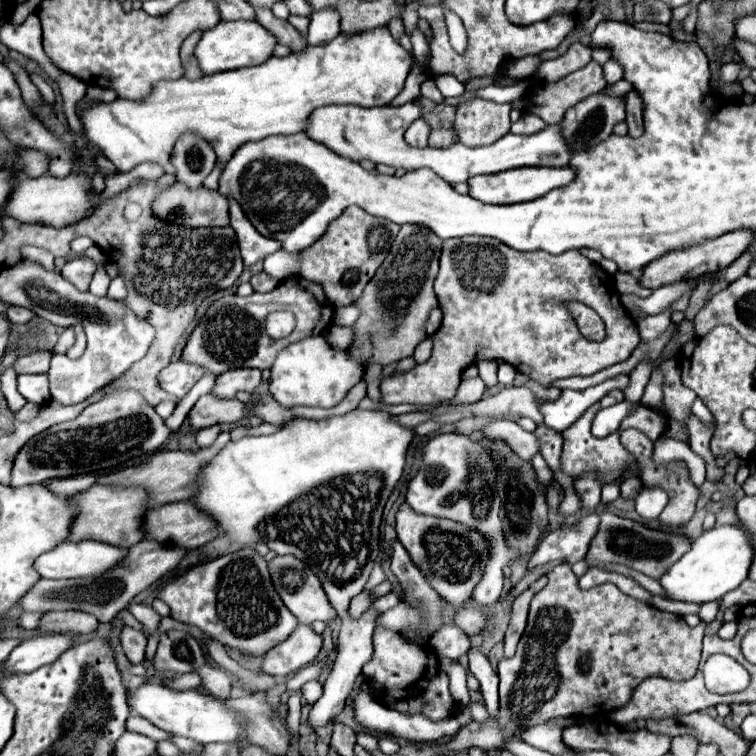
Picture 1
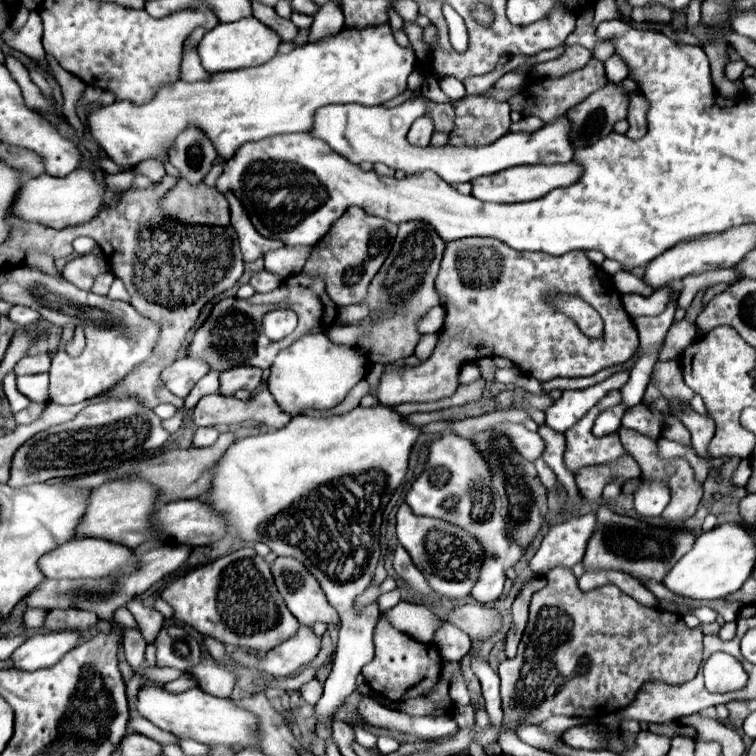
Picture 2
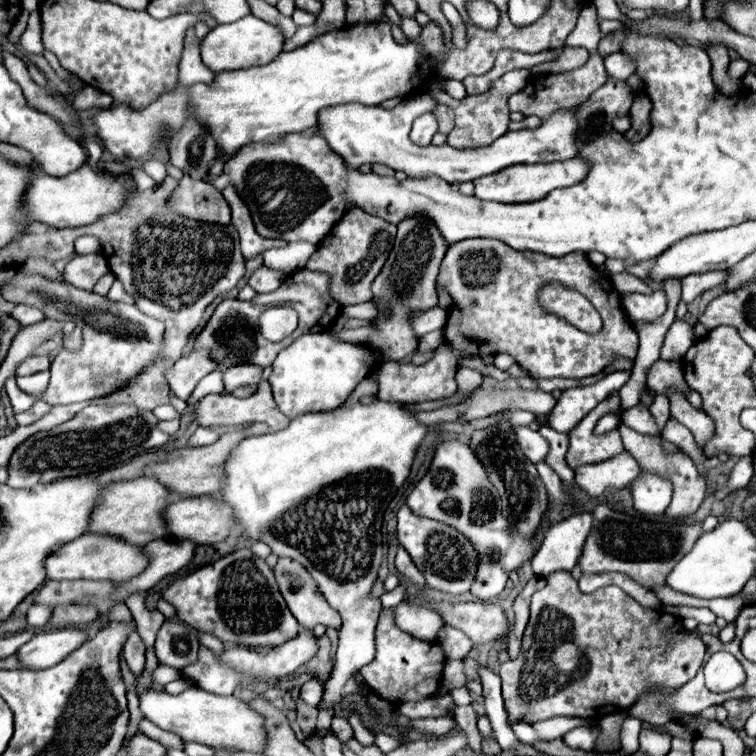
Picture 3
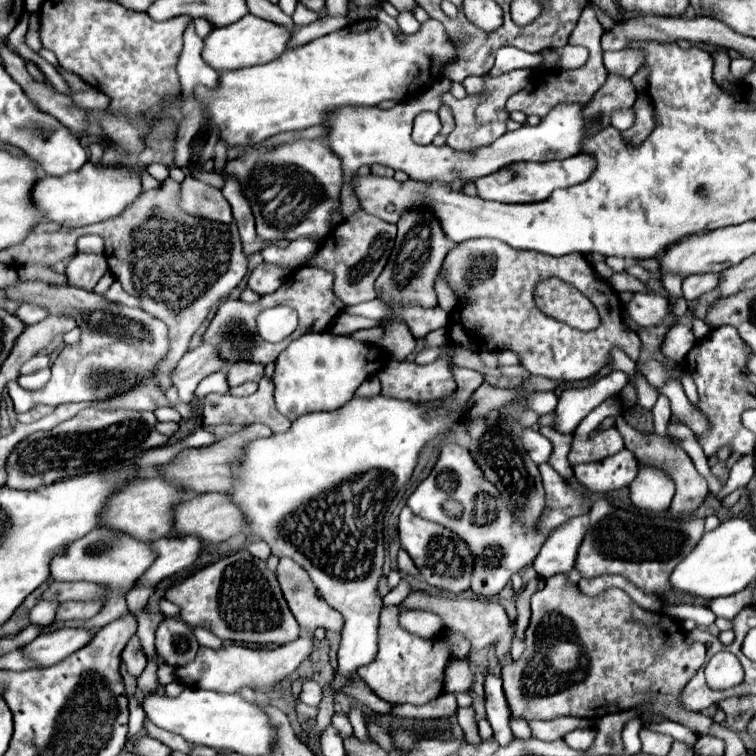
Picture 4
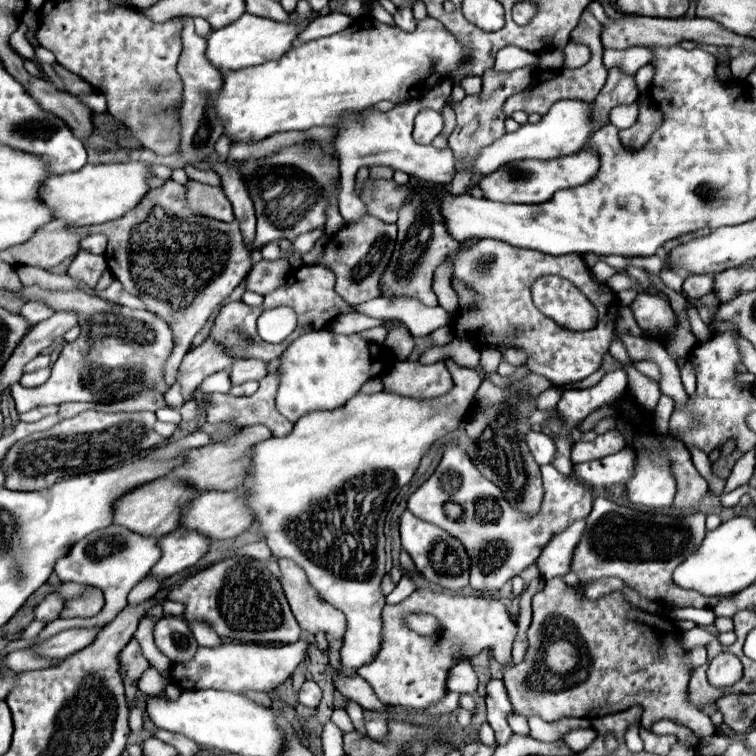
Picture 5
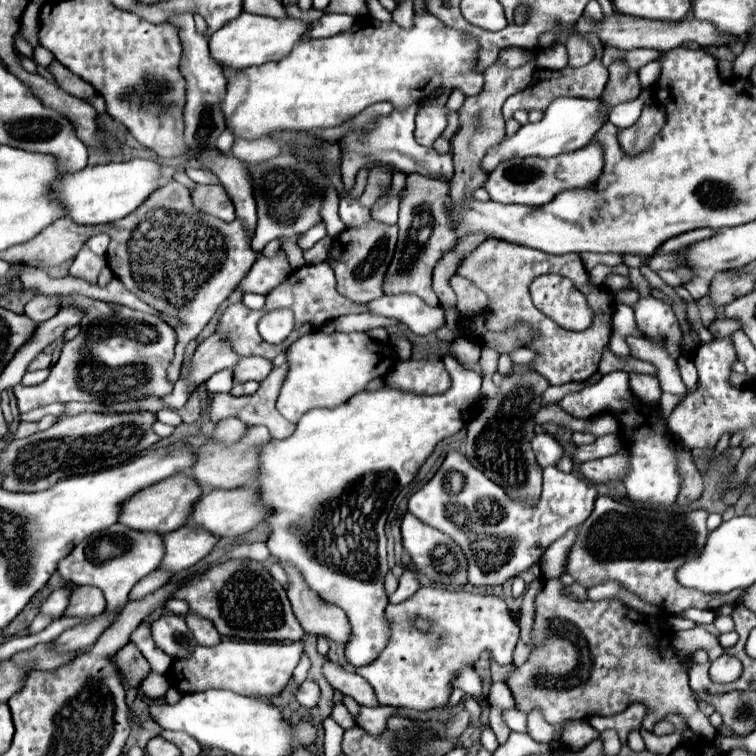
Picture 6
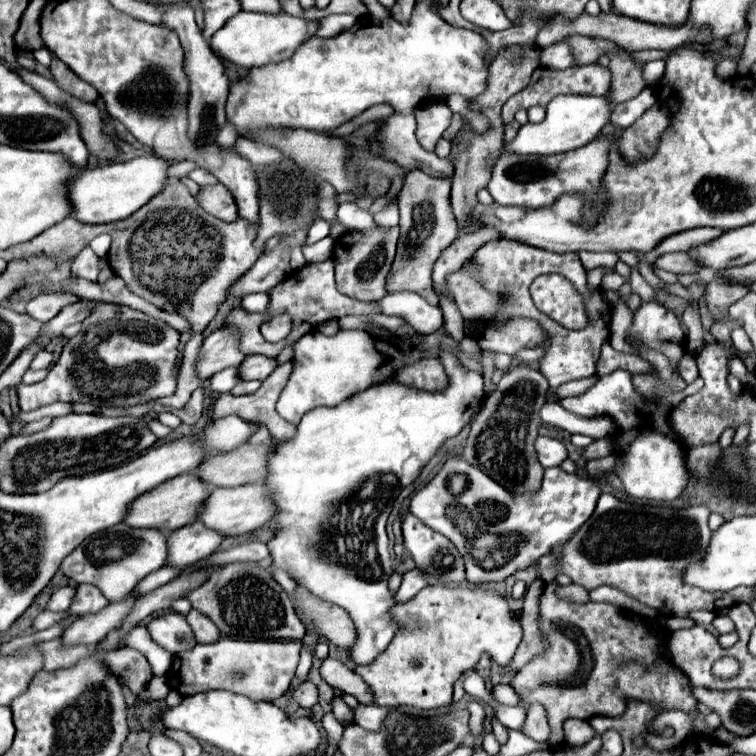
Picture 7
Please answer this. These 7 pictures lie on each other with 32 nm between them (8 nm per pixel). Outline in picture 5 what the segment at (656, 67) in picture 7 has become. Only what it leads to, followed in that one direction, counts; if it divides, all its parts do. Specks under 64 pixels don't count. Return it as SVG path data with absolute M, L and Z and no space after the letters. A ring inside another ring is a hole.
M647 64L640 68L635 74L635 80L637 83L637 87L641 93L647 91L649 86L651 85L652 78L654 76L654 66L652 64Z

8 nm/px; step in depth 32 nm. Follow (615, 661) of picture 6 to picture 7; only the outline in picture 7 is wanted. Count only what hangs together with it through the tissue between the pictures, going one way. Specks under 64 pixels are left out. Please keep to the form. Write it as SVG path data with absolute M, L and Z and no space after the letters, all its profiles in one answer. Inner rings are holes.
M552 580L546 584L540 596L540 618L538 628L546 638L546 648L542 654L536 654L524 668L520 668L510 686L520 696L520 706L530 708L532 704L542 704L551 726L548 744L555 746L563 742L563 724L568 718L588 720L592 714L618 716L626 710L628 700L644 700L658 708L658 714L668 710L692 712L698 710L698 702L690 692L688 676L680 670L668 654L668 636L672 634L664 624L656 620L642 618L640 614L628 612L618 604L608 602L568 602L556 594L558 582Z

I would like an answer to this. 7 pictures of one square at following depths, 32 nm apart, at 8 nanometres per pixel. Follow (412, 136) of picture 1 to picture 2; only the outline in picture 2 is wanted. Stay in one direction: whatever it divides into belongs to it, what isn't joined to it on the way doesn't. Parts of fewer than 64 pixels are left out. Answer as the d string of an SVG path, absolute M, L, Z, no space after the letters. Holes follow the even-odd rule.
M422 116L422 118L418 118L418 120L412 124L412 128L408 130L408 142L410 142L412 146L428 146L432 132L434 132L432 120L430 120L428 116Z

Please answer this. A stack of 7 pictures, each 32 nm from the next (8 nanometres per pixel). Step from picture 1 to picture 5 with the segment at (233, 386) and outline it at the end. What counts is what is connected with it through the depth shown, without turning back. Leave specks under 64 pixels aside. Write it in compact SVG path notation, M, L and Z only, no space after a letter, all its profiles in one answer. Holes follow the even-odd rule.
M236 360L230 368L230 382L244 384L248 380L262 380L266 376L266 362L262 360Z

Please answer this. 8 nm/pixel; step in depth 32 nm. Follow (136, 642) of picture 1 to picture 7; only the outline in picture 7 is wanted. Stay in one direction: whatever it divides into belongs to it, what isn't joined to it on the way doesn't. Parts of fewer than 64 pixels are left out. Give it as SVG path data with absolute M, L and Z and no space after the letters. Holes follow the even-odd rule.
M118 648L116 652L108 652L102 654L100 660L104 660L104 664L108 664L108 668L122 678L124 686L130 688L130 692L138 698L146 698L146 682L152 678L152 670L148 660L136 652L134 648Z

